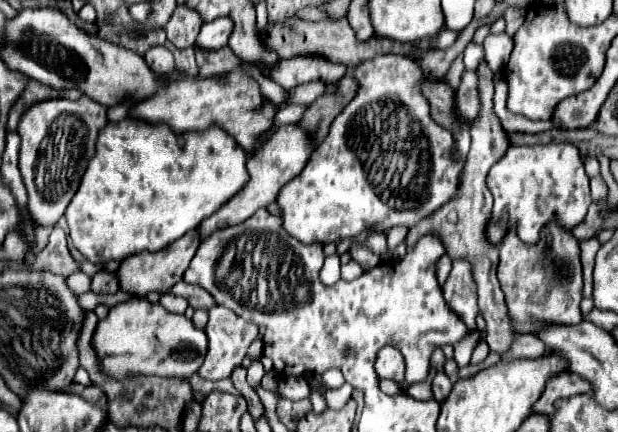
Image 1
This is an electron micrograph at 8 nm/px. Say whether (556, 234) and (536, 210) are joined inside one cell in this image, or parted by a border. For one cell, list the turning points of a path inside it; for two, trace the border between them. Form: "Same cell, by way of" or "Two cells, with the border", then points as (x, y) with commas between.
Two cells, with the border (527, 242), (535, 243), (538, 240), (542, 227), (545, 227), (546, 223), (552, 219), (556, 219), (567, 230), (571, 231)

